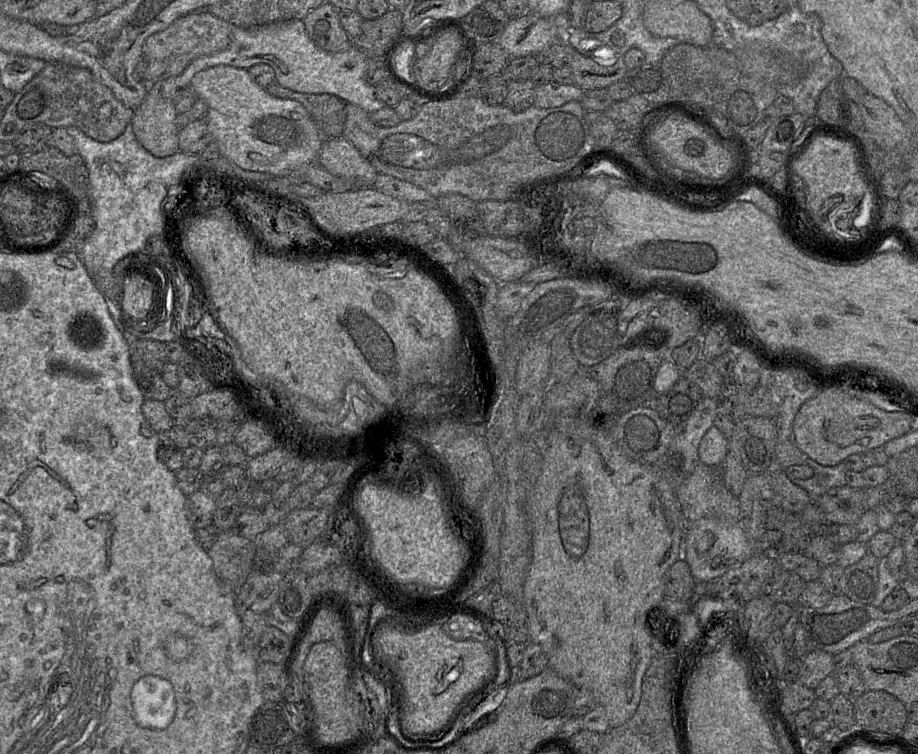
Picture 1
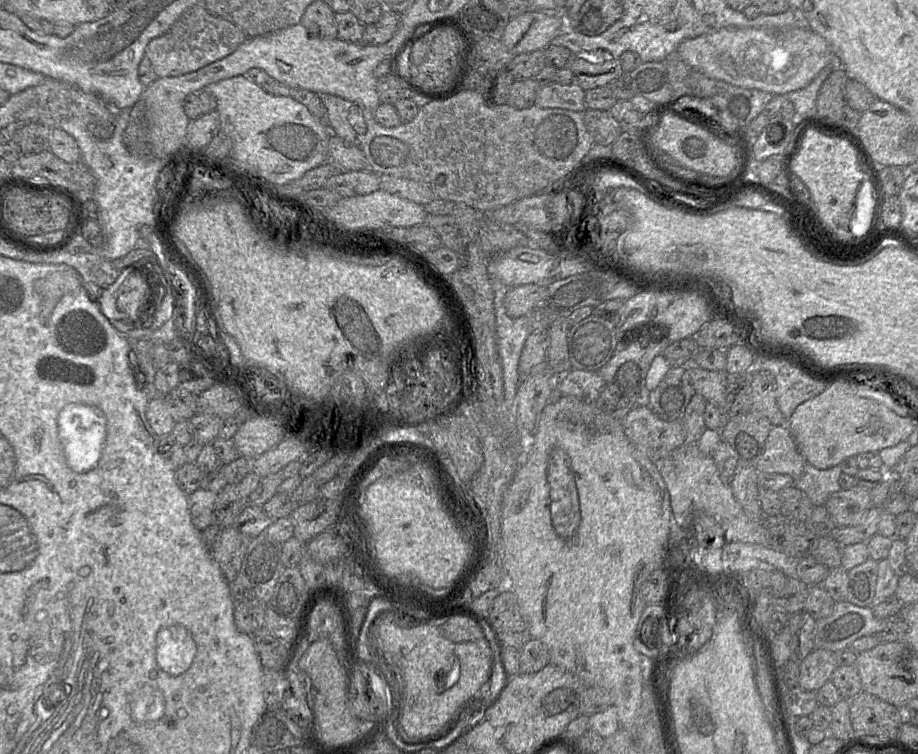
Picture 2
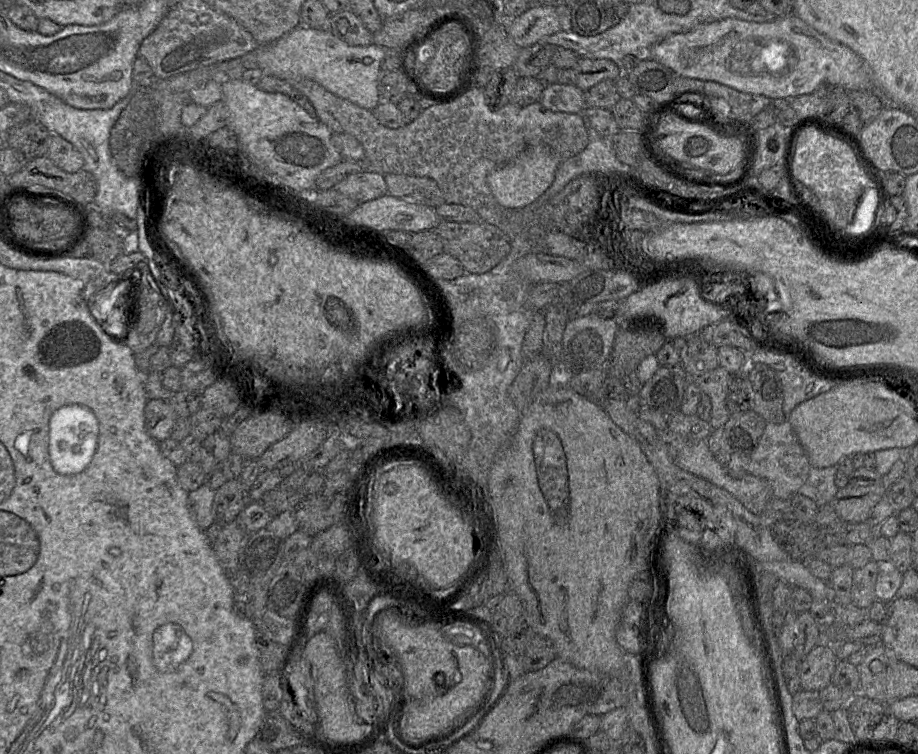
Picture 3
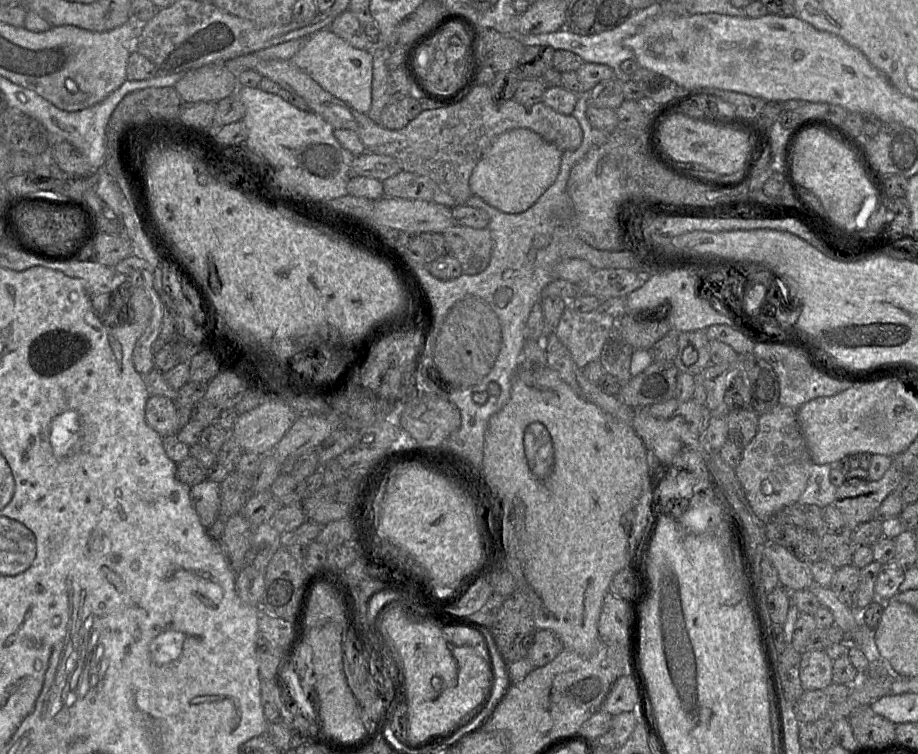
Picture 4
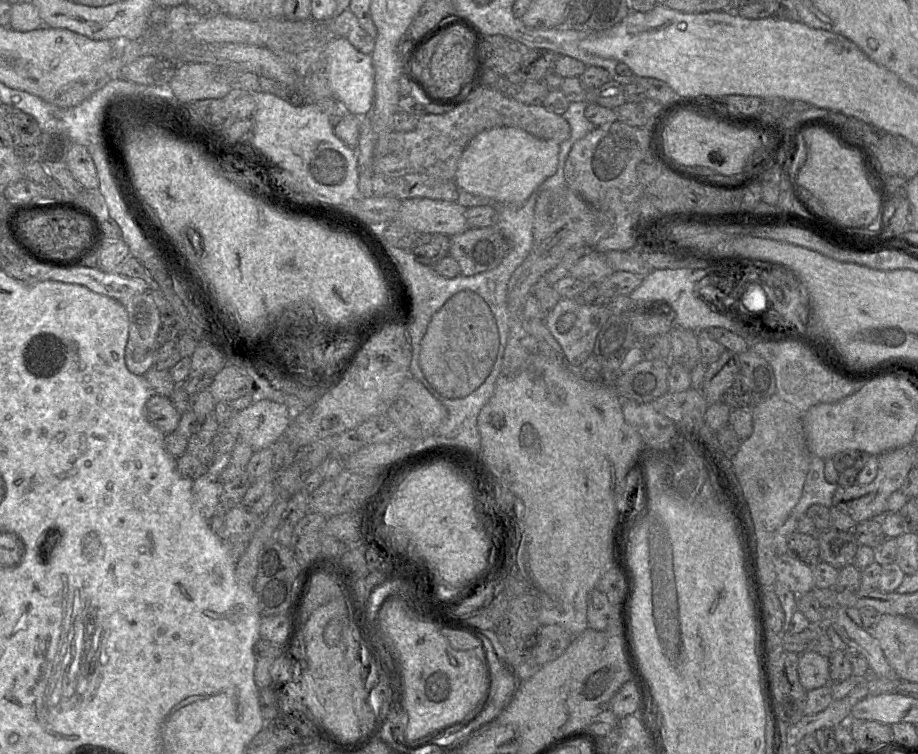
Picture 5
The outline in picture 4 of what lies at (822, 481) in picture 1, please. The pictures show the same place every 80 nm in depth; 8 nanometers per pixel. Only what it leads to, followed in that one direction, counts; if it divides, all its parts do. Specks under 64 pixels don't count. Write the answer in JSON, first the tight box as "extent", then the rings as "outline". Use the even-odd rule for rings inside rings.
{"extent":[797,464,837,509],"outline":[[[815,464],[810,467],[810,475],[806,487],[801,494],[797,504],[816,505],[821,509],[833,504],[837,487],[829,480],[829,474],[833,465],[830,464]]]}

